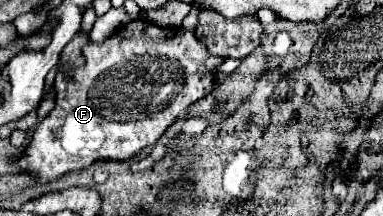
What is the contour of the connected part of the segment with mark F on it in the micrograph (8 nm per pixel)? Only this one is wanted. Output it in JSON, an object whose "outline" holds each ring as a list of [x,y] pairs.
{"outline":[[[143,19],[117,27],[115,33],[101,43],[89,41],[81,49],[81,55],[85,59],[83,67],[65,65],[57,73],[55,109],[35,127],[27,153],[17,161],[27,173],[43,183],[71,171],[81,171],[99,159],[127,161],[143,147],[153,145],[171,123],[187,113],[189,105],[213,91],[217,67],[225,61],[225,57],[211,55],[207,45],[193,31],[183,27],[167,29]]]}

